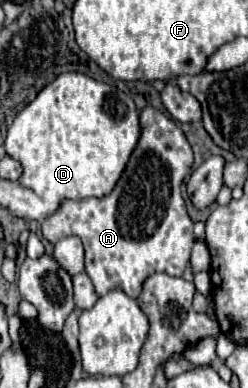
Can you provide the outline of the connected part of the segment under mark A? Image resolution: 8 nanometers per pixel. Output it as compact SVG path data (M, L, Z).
M146 106L140 114L142 136L136 150L130 156L130 162L120 176L116 188L104 198L86 198L86 200L64 200L56 214L42 222L42 236L56 244L56 238L78 236L86 250L86 274L90 276L96 294L108 294L110 290L122 290L126 296L136 298L142 290L142 282L154 274L164 272L168 276L182 276L186 264L190 262L190 252L194 244L192 220L188 218L180 186L192 170L192 148L182 134L182 130L160 110Z

